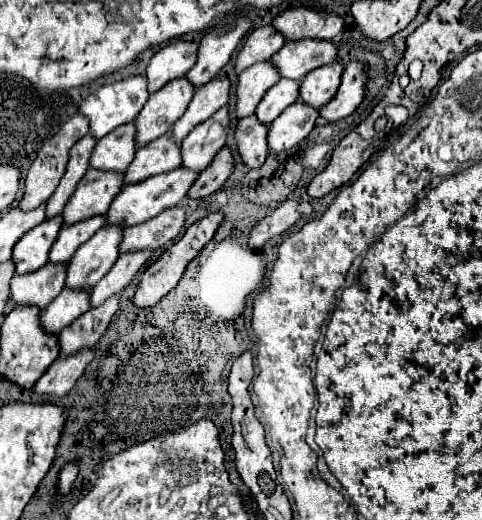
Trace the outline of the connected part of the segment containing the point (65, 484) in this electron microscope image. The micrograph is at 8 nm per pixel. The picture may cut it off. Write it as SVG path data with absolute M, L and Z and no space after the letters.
M69 462L63 466L57 482L57 496L67 496L73 488L73 482L79 476L79 462Z

